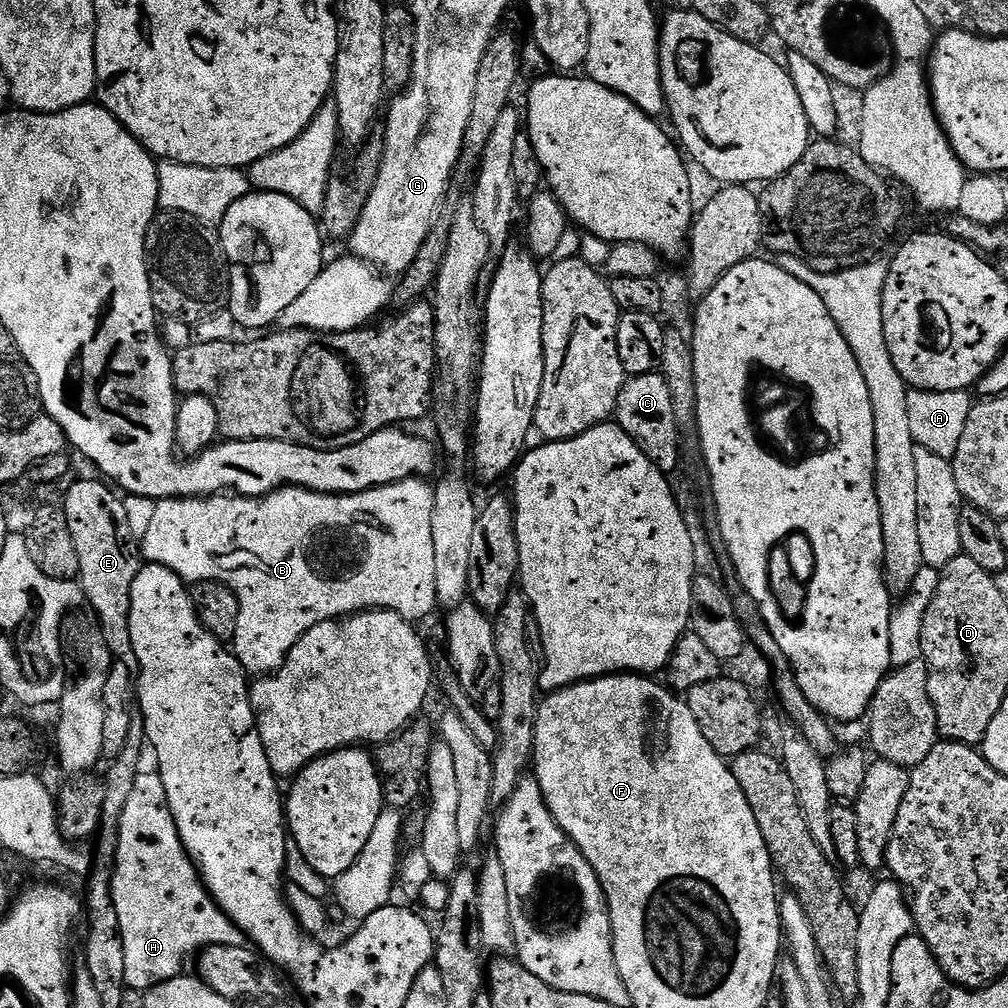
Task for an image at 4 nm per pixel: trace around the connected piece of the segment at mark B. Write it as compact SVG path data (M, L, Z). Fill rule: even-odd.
M413 478L411 480L403 480L397 484L387 484L381 488L371 488L365 492L353 492L351 494L329 494L327 492L318 492L313 494L308 488L293 488L291 486L285 486L278 488L276 491L271 492L268 496L238 496L232 494L217 494L207 498L189 498L186 500L157 500L156 509L154 510L154 519L150 526L149 532L142 537L139 541L141 553L148 554L153 552L153 556L150 556L151 563L161 564L166 566L170 570L174 570L174 574L181 576L184 581L191 582L192 584L201 584L207 580L217 580L222 582L230 590L234 590L234 594L238 598L238 606L240 607L240 613L238 614L238 630L236 631L235 640L231 641L231 651L236 653L238 662L243 666L245 672L249 677L259 678L271 673L277 672L284 665L284 660L290 654L290 650L295 644L300 641L302 637L310 630L314 630L314 626L318 626L322 622L327 620L338 620L345 616L355 616L357 612L370 612L373 610L379 610L381 612L393 612L402 617L403 620L409 622L417 622L416 620L424 620L432 611L437 611L438 605L436 603L436 587L434 586L434 533L430 531L430 514L434 514L434 498L432 497L434 488L431 483L425 482L420 478Z

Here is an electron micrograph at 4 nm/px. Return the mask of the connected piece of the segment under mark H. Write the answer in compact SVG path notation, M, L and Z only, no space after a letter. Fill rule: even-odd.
M141 771L137 785L125 806L119 826L119 852L112 874L112 896L118 912L122 943L125 946L127 987L136 991L148 989L181 975L185 971L184 963L206 948L214 946L238 946L244 944L246 937L224 911L216 905L212 895L204 887L200 873L188 851L180 841L176 823L166 798L166 786L162 786L159 771Z

